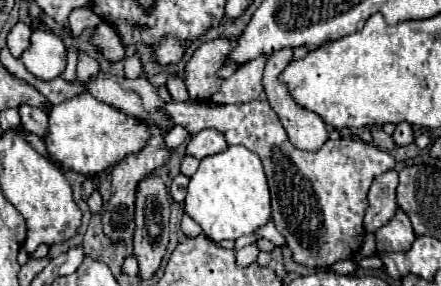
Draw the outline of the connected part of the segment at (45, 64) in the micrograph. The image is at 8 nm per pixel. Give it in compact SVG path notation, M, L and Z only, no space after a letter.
M35 29L31 35L31 47L21 55L21 61L37 79L49 81L65 71L67 47L61 37Z

